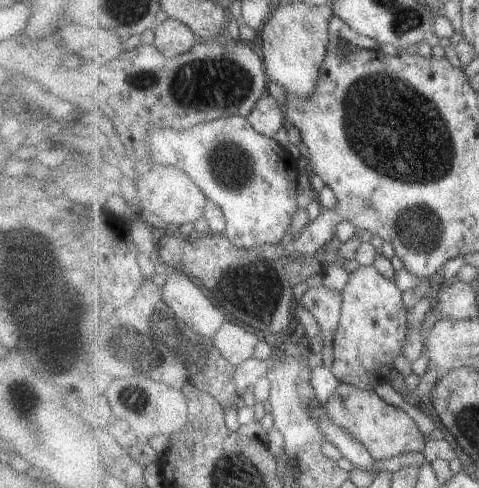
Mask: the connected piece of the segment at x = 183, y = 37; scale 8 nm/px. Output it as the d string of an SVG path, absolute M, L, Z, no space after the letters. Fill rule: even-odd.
M167 18L163 22L158 22L153 31L153 43L169 58L191 51L200 41L191 28L175 19Z

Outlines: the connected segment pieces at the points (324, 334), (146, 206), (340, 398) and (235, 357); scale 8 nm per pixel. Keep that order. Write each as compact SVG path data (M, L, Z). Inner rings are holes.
M318 285L305 291L298 302L313 313L317 324L319 324L321 332L318 337L323 339L323 349L321 350L323 360L335 360L335 335L337 328L339 328L343 308L341 290L329 290L323 285Z
M155 166L147 174L143 174L137 180L137 194L139 194L139 202L143 204L143 212L157 214L164 223L177 224L179 227L187 222L194 223L203 217L205 202L209 201L205 192L199 190L199 186L195 186L181 170L173 166L169 168Z
M340 383L336 394L325 403L325 406L329 420L333 420L339 428L347 430L357 442L364 444L379 464L394 462L403 452L422 453L426 447L426 436L421 433L411 414L407 414L403 408L387 404L375 391Z
M227 321L213 337L213 344L220 349L221 356L224 356L233 366L238 367L246 360L253 358L255 346L261 340L261 334L251 334L243 326L235 322Z

